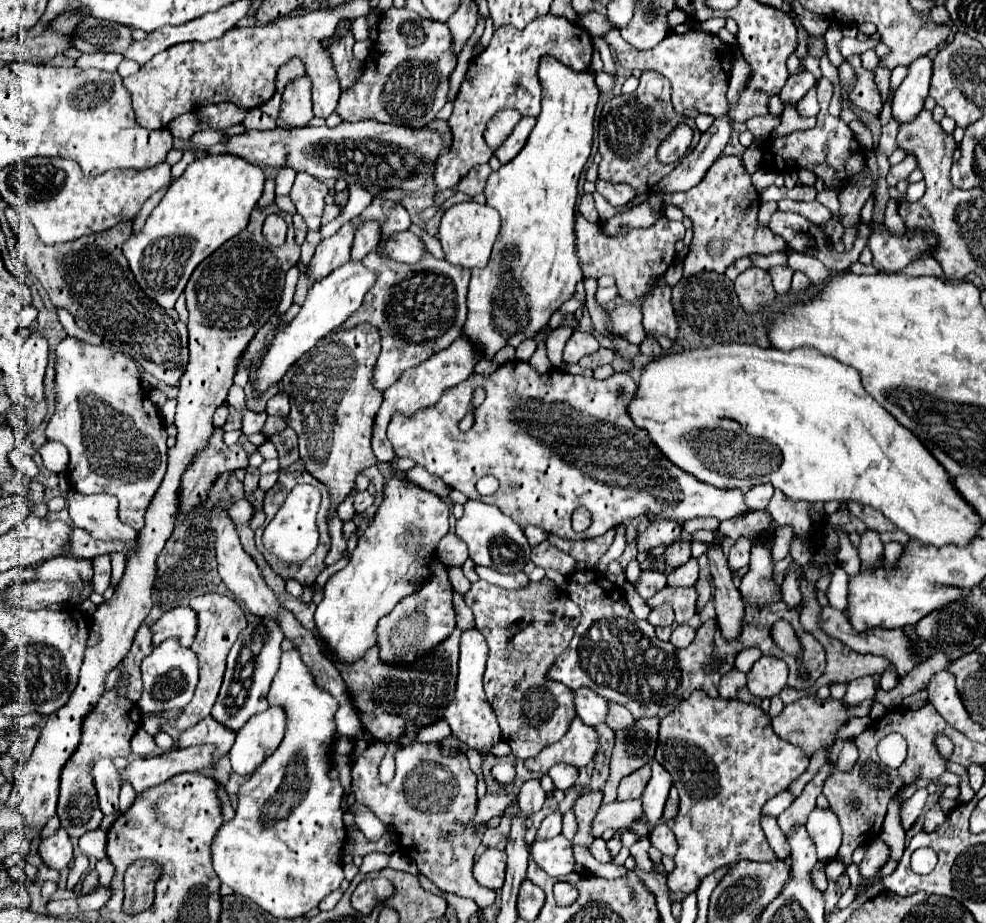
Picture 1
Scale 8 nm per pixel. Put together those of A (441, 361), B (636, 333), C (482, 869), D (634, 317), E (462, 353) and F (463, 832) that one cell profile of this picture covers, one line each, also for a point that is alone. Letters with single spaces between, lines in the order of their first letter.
A E
B D
C
F

